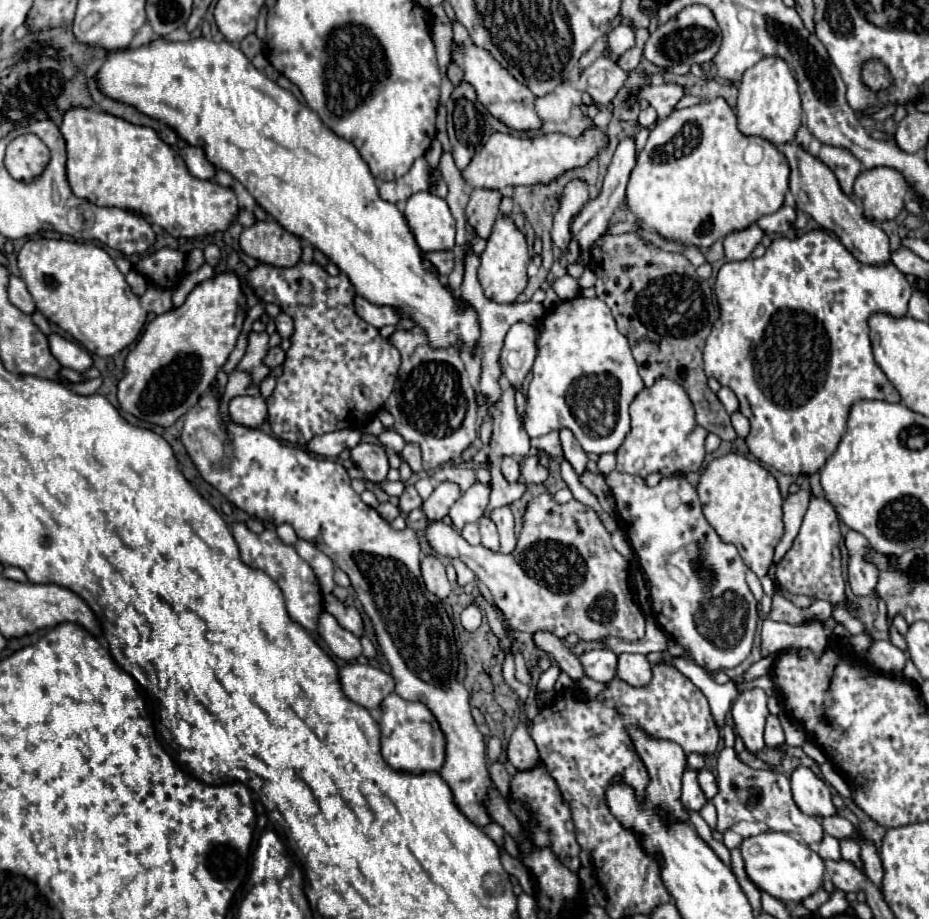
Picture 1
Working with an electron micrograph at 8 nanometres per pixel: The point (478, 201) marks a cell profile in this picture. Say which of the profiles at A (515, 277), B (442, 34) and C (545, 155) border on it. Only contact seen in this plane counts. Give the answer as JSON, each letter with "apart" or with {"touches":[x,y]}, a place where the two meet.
{"A":{"touches":[493,225]},"B":"apart","C":{"touches":[485,188]}}

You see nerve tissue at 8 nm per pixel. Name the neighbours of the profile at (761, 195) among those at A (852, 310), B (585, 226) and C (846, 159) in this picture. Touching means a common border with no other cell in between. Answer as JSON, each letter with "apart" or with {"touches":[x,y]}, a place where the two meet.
{"A":"apart","B":{"touches":[628,179]},"C":"apart"}

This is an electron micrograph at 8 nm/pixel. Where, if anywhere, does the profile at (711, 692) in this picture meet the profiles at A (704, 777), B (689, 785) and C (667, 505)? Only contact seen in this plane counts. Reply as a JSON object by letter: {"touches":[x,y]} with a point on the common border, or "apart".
{"A":"apart","B":"apart","C":{"touches":[699,665]}}

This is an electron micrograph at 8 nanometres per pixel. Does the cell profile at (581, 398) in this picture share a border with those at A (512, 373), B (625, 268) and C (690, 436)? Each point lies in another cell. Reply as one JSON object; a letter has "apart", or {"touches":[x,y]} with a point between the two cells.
{"A":{"touches":[537,332]},"B":{"touches":[623,336]},"C":{"touches":[630,420]}}

